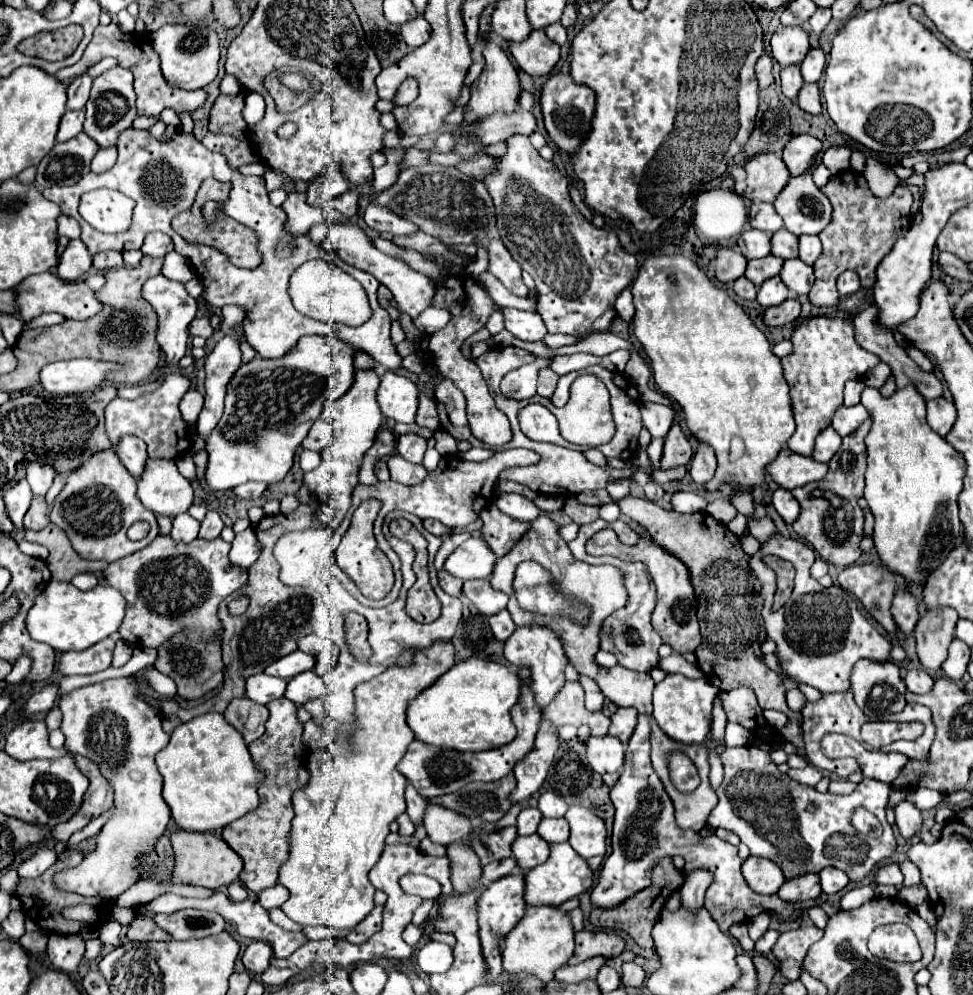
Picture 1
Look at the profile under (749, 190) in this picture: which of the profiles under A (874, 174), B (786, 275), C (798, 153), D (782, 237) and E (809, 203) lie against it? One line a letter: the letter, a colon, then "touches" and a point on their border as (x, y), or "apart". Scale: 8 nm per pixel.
A: apart
B: apart
C: touches (787, 167)
D: apart
E: touches (782, 190)

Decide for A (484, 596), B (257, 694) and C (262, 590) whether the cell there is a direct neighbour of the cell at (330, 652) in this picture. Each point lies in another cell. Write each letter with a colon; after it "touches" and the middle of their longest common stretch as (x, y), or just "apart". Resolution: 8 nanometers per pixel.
A: apart
B: apart
C: touches (299, 639)

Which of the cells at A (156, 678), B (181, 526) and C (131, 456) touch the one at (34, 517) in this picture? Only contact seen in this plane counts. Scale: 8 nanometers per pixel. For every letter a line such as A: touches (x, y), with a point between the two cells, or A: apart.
A: apart
B: apart
C: apart

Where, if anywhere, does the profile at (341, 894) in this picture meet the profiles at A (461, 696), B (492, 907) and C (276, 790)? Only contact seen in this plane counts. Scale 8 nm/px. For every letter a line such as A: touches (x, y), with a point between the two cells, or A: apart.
A: touches (416, 697)
B: apart
C: touches (293, 815)

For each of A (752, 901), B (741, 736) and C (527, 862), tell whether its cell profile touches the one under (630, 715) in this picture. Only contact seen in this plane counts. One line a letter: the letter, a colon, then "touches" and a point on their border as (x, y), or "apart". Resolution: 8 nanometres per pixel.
A: touches (634, 729)
B: apart
C: apart

